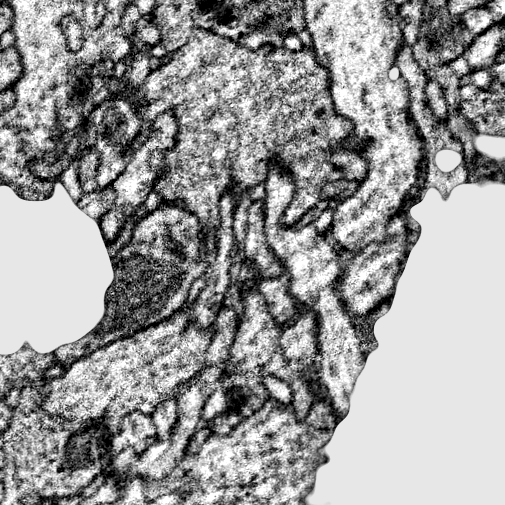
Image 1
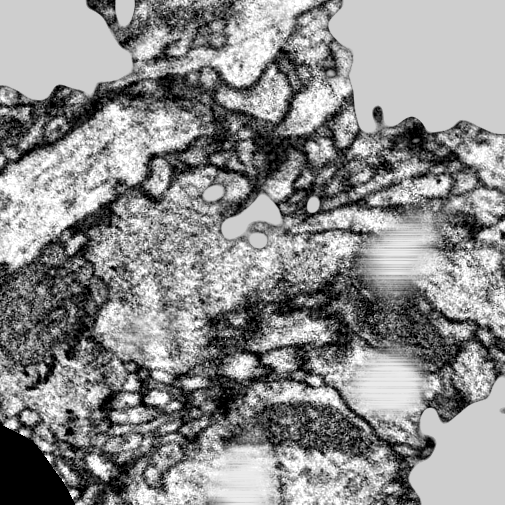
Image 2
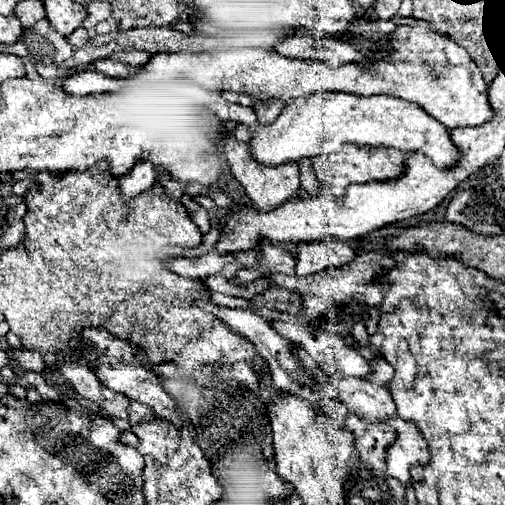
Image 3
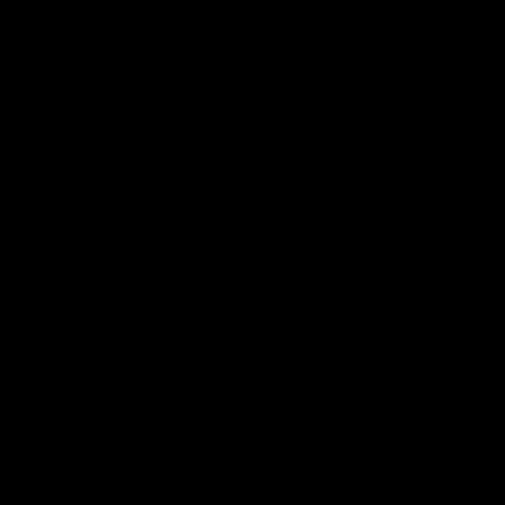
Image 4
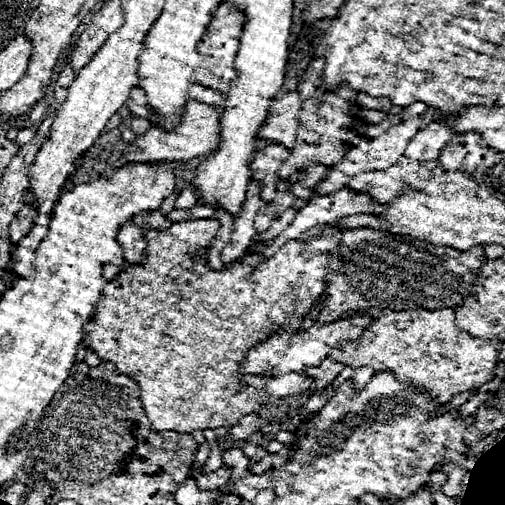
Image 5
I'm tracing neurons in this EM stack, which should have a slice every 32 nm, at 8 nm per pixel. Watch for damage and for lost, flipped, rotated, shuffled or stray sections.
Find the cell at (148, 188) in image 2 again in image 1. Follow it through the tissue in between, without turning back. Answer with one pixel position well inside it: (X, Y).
(351, 167)

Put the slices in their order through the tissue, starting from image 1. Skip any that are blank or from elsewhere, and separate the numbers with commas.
1, 5, 3, 2

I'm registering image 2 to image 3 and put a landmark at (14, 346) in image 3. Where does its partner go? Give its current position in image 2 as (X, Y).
(162, 380)

